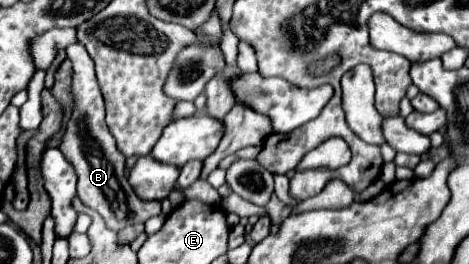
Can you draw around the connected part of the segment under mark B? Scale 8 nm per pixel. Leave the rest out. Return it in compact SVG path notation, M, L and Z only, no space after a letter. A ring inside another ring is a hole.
M81 43L67 47L67 57L73 61L73 93L75 93L75 111L67 123L65 137L59 145L65 159L75 167L77 173L77 197L83 205L95 209L103 219L107 229L121 231L127 225L145 223L149 217L161 215L161 201L141 201L131 191L125 177L125 155L117 151L117 141L105 125L105 105L97 85L95 65L87 49ZM81 125L85 135L81 134Z

